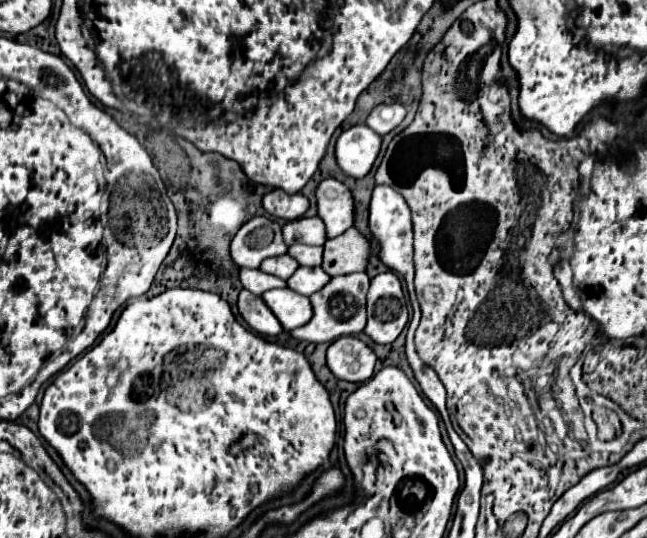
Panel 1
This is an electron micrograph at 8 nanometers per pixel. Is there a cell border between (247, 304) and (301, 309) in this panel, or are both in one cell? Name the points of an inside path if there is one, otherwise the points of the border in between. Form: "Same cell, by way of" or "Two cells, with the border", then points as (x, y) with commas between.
Two cells, with the border (261, 296), (282, 324), (283, 331)

